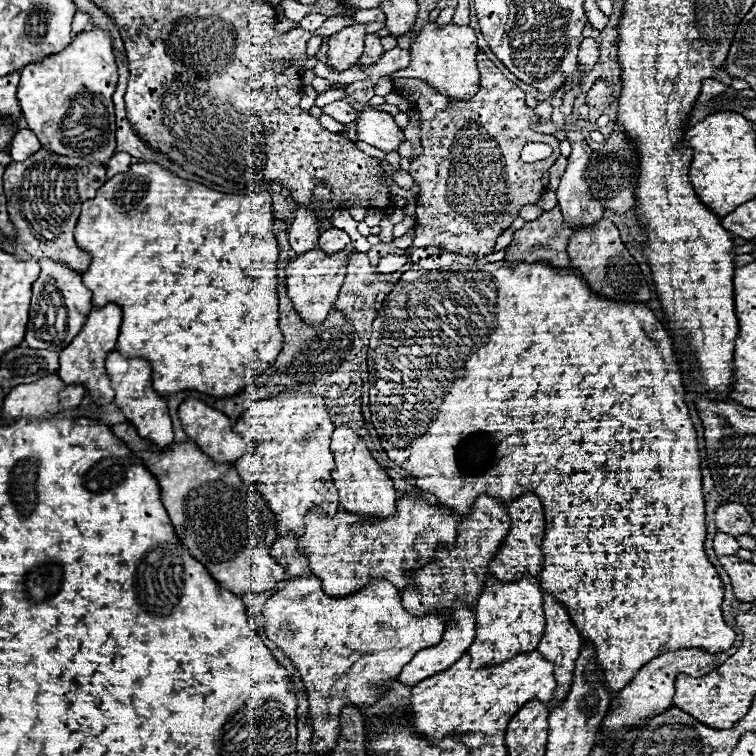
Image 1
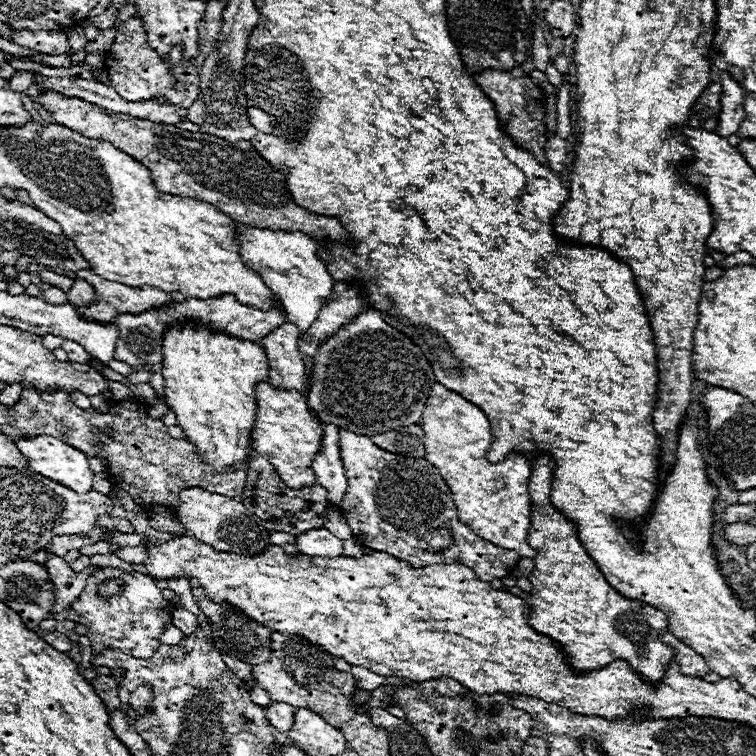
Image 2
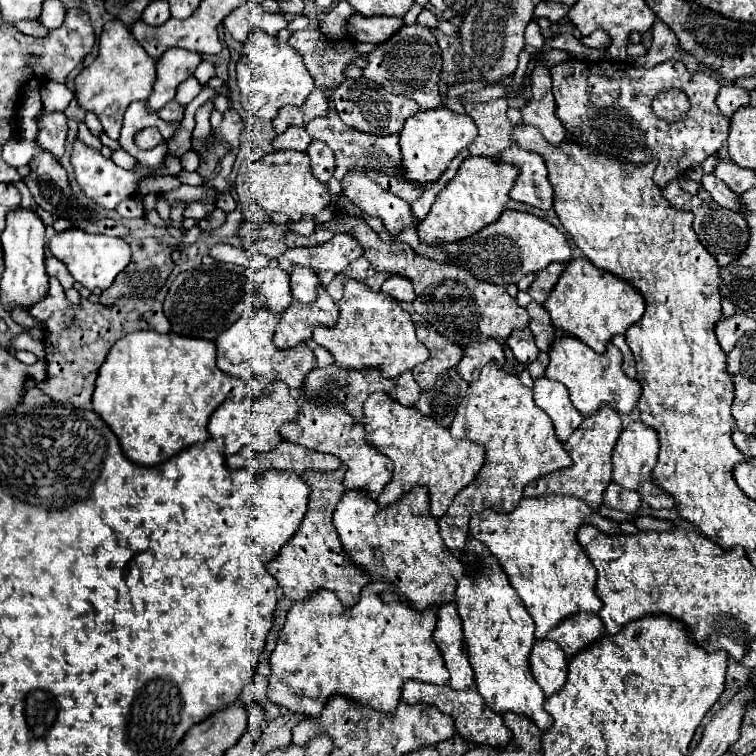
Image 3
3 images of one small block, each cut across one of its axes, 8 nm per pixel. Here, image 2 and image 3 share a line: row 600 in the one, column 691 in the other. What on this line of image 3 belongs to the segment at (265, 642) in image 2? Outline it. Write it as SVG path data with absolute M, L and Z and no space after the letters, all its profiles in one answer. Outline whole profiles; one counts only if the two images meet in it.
M678 179L670 181L670 186L662 192L664 198L670 202L670 206L674 210L688 210L694 214L694 222L692 222L692 228L698 236L698 240L702 242L702 246L716 258L718 266L726 266L728 262L736 260L742 250L744 250L744 244L748 242L748 226L744 222L744 216L740 212L734 212L734 210L728 210L728 208L722 208L718 206L716 202L702 202L698 196L690 196L686 194L682 188Z

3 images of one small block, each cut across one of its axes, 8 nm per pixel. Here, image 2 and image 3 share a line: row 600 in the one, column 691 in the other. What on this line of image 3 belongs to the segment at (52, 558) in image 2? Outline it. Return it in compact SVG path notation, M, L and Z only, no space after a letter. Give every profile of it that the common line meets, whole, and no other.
M660 20L654 22L652 36L654 36L654 40L652 40L652 48L648 50L648 54L640 56L636 60L630 60L634 66L652 68L656 64L662 64L664 60L680 60L680 62L684 62L684 66L688 66L688 70L692 70L692 72L698 70L696 58L692 58L692 54L680 50L676 36Z

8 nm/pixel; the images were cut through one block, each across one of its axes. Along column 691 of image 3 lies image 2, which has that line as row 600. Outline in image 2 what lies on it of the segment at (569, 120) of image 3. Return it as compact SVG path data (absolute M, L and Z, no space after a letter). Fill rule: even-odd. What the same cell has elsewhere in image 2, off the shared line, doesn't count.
M100 568L90 574L82 594L76 600L72 600L72 604L68 606L68 620L88 626L90 634L86 636L92 642L94 654L100 654L104 646L114 646L136 658L150 658L160 646L158 638L166 630L166 624L172 624L172 612L174 604L162 596L162 590L156 586L156 582L150 576L140 572L128 574L120 568ZM110 577L124 580L126 588L122 594L114 598L103 599L99 597L97 588Z

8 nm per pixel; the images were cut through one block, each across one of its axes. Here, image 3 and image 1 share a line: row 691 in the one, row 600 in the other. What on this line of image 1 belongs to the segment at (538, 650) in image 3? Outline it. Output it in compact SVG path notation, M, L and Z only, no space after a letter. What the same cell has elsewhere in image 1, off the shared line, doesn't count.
M544 592L544 614L546 614L546 628L540 638L538 652L558 666L554 668L558 682L554 698L564 698L568 692L568 682L572 682L574 662L580 654L582 638L574 628L568 610L548 592Z

